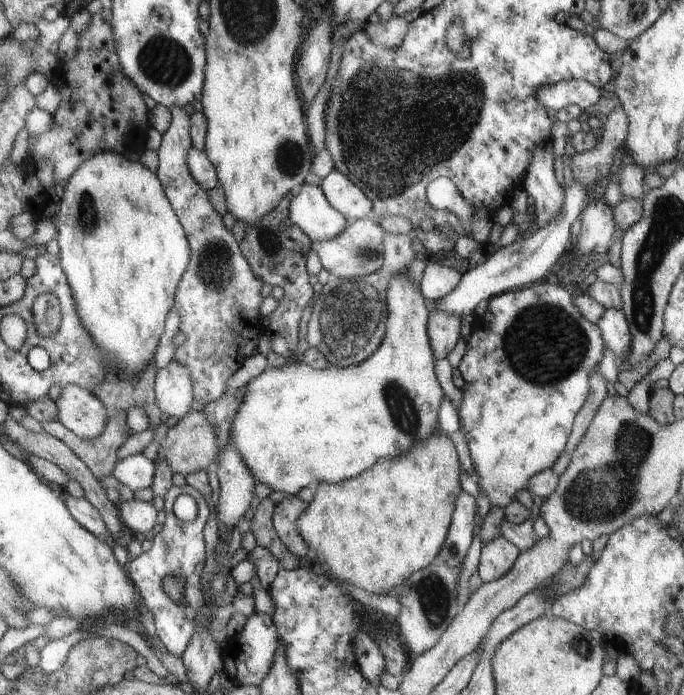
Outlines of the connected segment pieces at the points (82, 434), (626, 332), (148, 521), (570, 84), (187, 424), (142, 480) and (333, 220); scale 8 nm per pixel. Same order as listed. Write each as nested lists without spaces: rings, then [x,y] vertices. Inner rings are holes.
[[[68,385],[62,388],[60,398],[55,401],[58,407],[59,420],[68,430],[83,439],[100,437],[106,427],[106,406],[94,393],[78,385]]]
[[[616,308],[606,310],[597,326],[602,330],[606,348],[614,354],[617,362],[624,360],[630,354],[630,344],[632,344],[632,334],[624,312]]]
[[[135,498],[130,502],[120,501],[118,508],[122,523],[134,534],[148,532],[156,524],[156,508],[152,502]]]
[[[570,79],[559,81],[556,85],[543,85],[537,91],[537,96],[547,109],[558,111],[567,105],[575,105],[586,112],[590,106],[599,102],[602,92],[603,88],[594,83]]]
[[[190,412],[184,418],[178,420],[173,428],[169,428],[165,440],[163,440],[158,454],[157,460],[164,460],[170,464],[173,473],[184,475],[196,472],[196,470],[207,470],[211,465],[217,463],[218,436],[217,431],[206,414],[201,412]]]
[[[142,453],[126,455],[117,462],[111,475],[136,492],[153,485],[156,477],[156,462],[146,458]]]
[[[308,183],[292,198],[289,220],[296,224],[312,242],[322,242],[338,236],[350,220],[344,219],[322,193],[320,187]]]

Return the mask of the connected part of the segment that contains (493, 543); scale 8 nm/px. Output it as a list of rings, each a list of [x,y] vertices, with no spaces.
[[[496,536],[490,542],[483,542],[477,571],[482,583],[497,580],[509,573],[514,562],[521,557],[521,552],[518,546],[502,536]]]

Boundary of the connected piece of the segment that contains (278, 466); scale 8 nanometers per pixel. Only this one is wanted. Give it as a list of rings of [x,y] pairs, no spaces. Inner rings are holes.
[[[406,273],[402,276],[396,276],[396,280],[390,282],[388,290],[388,304],[389,304],[389,319],[388,330],[385,334],[385,341],[382,342],[381,347],[376,351],[373,357],[366,358],[366,361],[360,362],[360,365],[353,365],[350,367],[342,368],[324,368],[314,369],[308,364],[304,364],[296,358],[288,359],[288,363],[282,368],[274,368],[268,366],[267,369],[262,372],[256,378],[252,378],[248,382],[248,388],[246,388],[246,398],[242,402],[236,416],[234,416],[234,422],[232,422],[232,428],[230,428],[230,437],[234,446],[238,448],[242,460],[250,466],[250,472],[254,474],[257,483],[267,484],[272,491],[284,492],[288,495],[297,495],[302,488],[314,487],[320,482],[326,482],[328,484],[336,484],[342,480],[348,480],[354,478],[365,472],[378,458],[382,456],[400,456],[404,452],[408,452],[410,448],[414,448],[418,442],[430,438],[434,434],[434,430],[439,428],[440,414],[442,408],[442,388],[438,384],[438,378],[434,374],[434,348],[430,348],[429,332],[426,332],[426,322],[428,321],[428,308],[426,308],[426,300],[424,296],[420,294],[420,290],[408,280]]]

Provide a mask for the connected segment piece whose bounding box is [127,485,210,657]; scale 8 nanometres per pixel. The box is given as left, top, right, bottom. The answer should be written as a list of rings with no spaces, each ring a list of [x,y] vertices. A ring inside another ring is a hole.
[[[172,486],[171,490],[163,497],[165,501],[165,511],[162,517],[162,530],[154,536],[154,544],[147,552],[142,552],[136,558],[129,558],[127,571],[130,573],[135,588],[143,596],[146,607],[154,616],[155,633],[168,649],[168,653],[181,656],[190,645],[194,635],[194,616],[202,608],[202,582],[200,582],[200,572],[196,568],[204,568],[206,562],[206,542],[204,542],[204,526],[210,518],[210,508],[204,500],[201,492],[192,486]],[[181,494],[189,494],[198,505],[198,516],[192,522],[182,522],[173,512],[173,504]],[[164,576],[182,576],[184,578],[184,597],[186,602],[174,602],[162,588]]]

